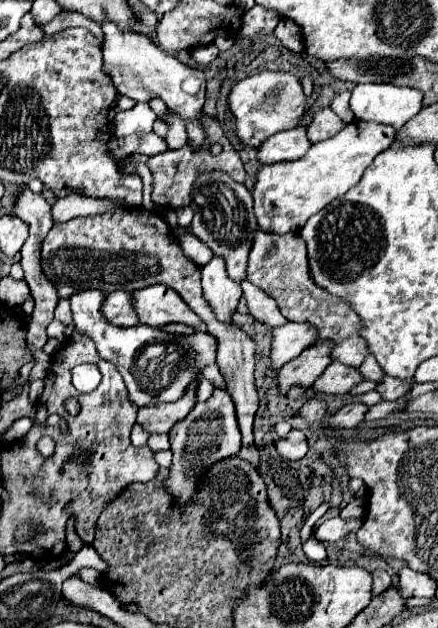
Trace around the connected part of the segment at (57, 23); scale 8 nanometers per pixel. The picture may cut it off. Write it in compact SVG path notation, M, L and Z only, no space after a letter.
M62 10L60 14L58 14L52 21L46 24L41 24L36 21L35 17L33 17L34 24L41 29L44 30L45 34L50 36L64 30L64 28L70 27L84 27L90 30L103 44L104 35L100 26L98 26L95 22L90 21L83 14L77 12L69 12Z

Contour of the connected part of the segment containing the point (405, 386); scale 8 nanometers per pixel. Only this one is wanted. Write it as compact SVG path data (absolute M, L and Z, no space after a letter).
M384 376L378 386L376 386L376 392L384 398L384 400L398 400L402 398L410 388L414 386L414 380L400 380L400 378L390 378L390 376Z

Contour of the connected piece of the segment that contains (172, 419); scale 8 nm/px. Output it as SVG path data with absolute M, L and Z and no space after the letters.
M202 374L188 384L184 396L170 404L154 404L152 408L140 408L138 410L138 424L142 424L148 432L170 432L170 428L188 416L188 412L196 406L196 388Z

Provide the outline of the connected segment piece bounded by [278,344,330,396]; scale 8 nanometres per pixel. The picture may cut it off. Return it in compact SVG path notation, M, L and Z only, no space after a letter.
M316 344L316 348L306 348L300 356L284 364L278 370L278 394L286 396L292 386L310 388L330 364L324 352L328 352L328 344Z

